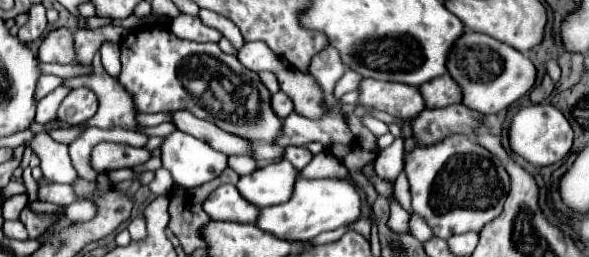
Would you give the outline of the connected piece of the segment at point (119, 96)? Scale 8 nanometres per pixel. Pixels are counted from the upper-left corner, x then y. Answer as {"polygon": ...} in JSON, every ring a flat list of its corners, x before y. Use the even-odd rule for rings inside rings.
{"polygon":[[99,51,93,58,92,68,91,74,63,80,63,86,67,86,69,90,85,86,93,90,99,98,99,124,85,124,85,128,75,128,75,138,87,128,101,128,101,130,123,128,123,130,139,132,143,126,137,120,139,110,135,106,135,100,131,98,131,92,117,78,105,72]]}

